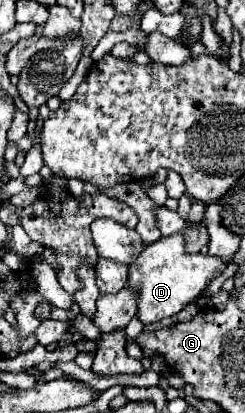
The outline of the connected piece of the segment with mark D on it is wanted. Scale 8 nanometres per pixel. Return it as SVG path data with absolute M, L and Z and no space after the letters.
M175 232L159 238L157 242L145 246L145 250L129 264L129 286L139 290L137 316L143 324L159 322L163 318L175 316L187 304L195 302L209 286L209 282L221 276L227 268L227 262L213 258L211 254L187 254L185 252L185 234Z

